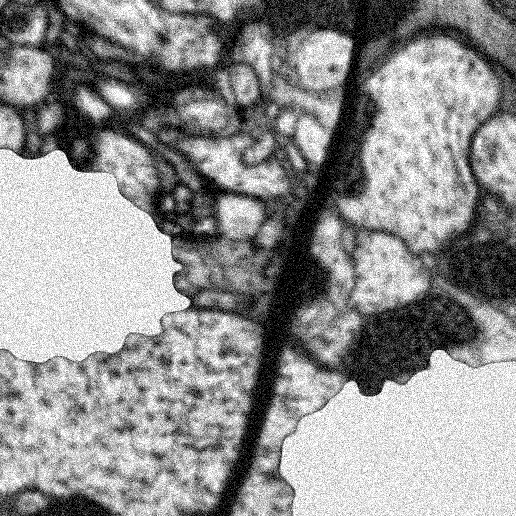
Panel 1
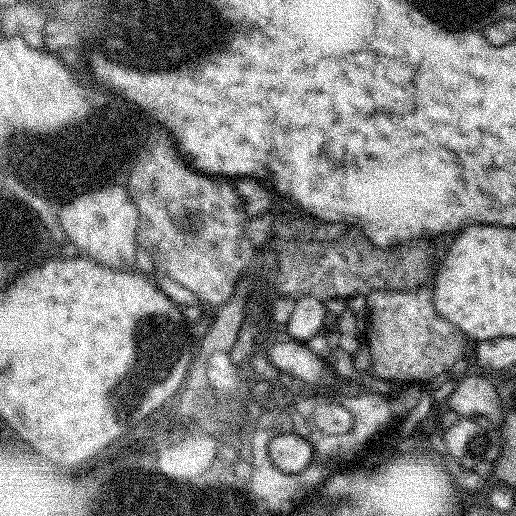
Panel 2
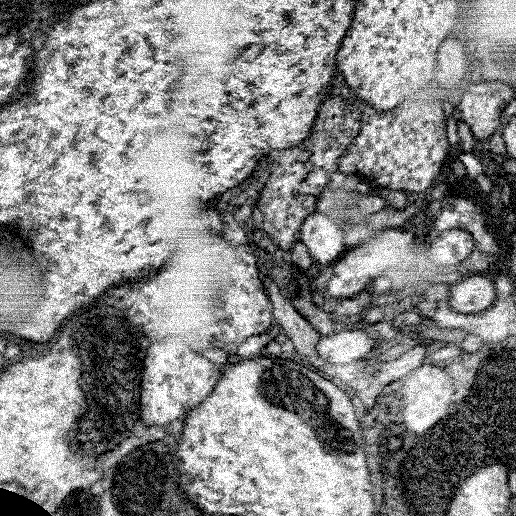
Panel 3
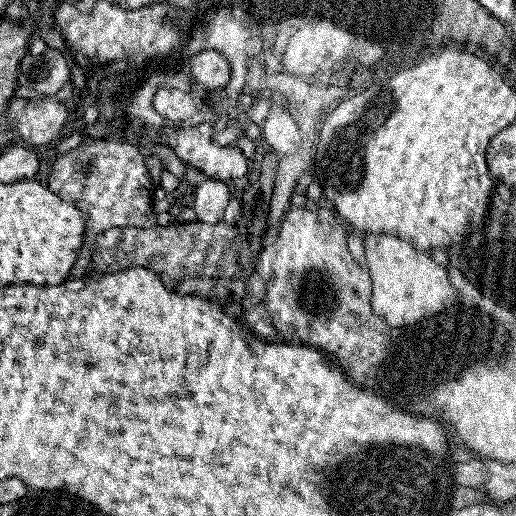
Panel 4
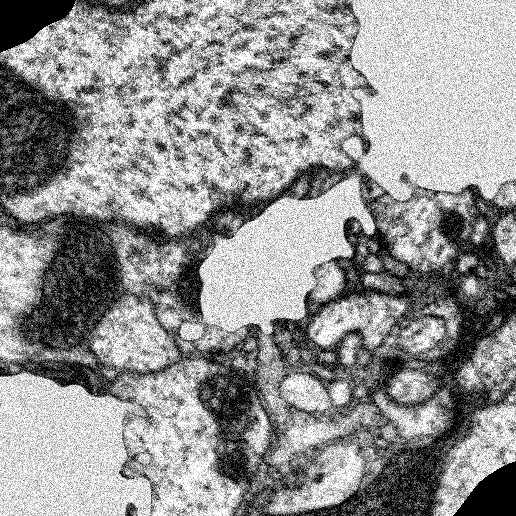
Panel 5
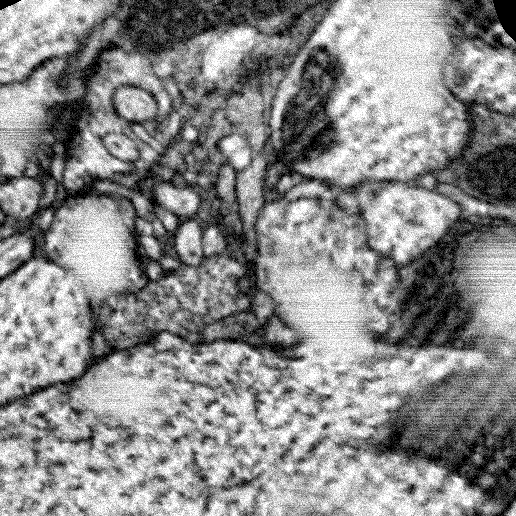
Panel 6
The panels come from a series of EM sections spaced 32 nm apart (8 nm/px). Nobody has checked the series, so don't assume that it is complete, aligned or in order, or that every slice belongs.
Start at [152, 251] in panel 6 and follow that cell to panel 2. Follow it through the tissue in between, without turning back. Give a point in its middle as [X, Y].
[346, 327]

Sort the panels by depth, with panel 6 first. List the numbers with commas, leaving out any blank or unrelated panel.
6, 2, 3, 4, 5, 1

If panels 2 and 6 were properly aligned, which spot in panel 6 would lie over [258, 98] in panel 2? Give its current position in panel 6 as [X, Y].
[329, 401]

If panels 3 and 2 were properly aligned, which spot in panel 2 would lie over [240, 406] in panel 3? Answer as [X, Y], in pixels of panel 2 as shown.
[115, 306]

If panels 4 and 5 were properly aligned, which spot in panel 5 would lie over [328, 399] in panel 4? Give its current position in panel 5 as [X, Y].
[130, 191]

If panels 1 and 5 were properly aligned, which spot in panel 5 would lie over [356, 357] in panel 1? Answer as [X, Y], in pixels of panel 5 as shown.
[103, 249]

